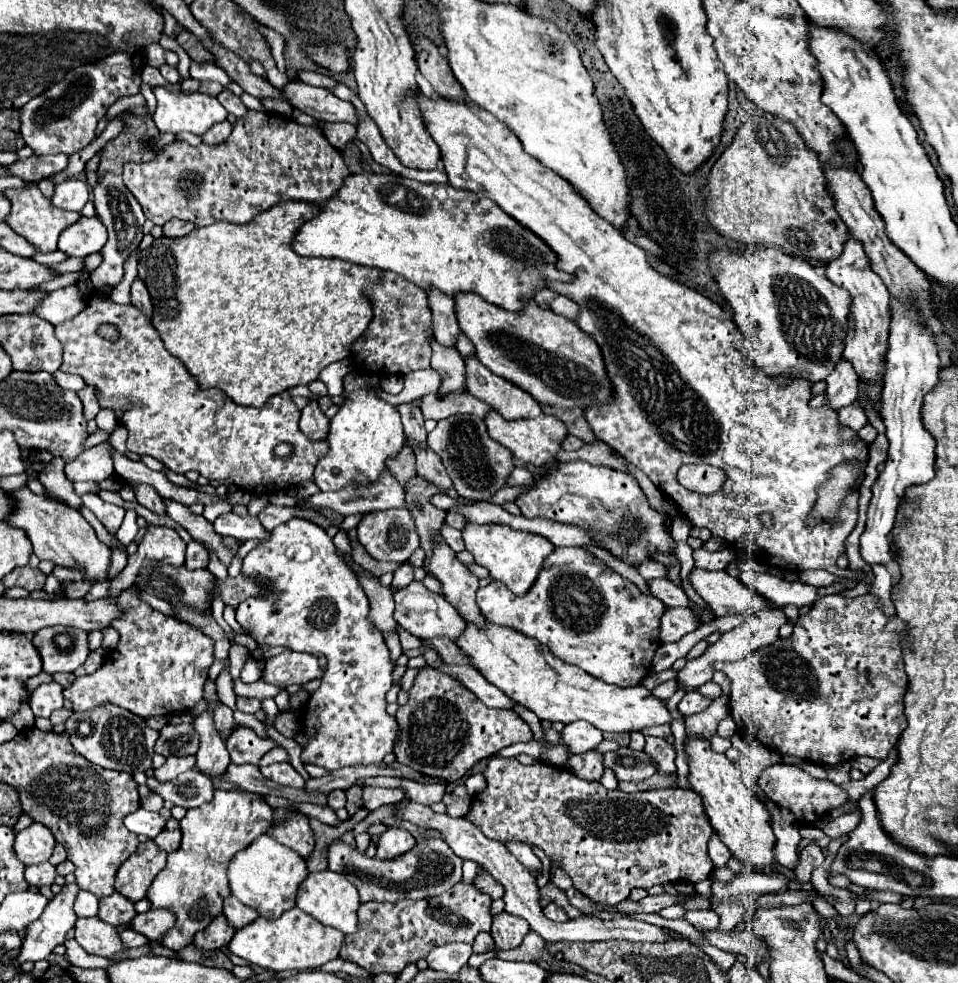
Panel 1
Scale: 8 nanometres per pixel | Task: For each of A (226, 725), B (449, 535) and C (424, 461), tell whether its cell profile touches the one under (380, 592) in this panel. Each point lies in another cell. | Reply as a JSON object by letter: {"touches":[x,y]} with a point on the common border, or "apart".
{"A":"apart","B":"apart","C":"apart"}

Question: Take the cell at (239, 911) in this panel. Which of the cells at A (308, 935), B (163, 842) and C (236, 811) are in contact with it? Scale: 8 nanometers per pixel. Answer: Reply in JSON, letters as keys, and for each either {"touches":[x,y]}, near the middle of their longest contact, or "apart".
{"A":{"touches":[247,925]},"B":"apart","C":{"touches":[224,901]}}

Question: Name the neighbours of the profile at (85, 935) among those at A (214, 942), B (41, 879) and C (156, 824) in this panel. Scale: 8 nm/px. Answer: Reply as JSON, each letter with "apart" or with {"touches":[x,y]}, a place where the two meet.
{"A":"apart","B":"apart","C":"apart"}

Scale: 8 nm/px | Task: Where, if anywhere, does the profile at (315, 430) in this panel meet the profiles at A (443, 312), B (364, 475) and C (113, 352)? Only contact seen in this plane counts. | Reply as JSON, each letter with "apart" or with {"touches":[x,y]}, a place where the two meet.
{"A":"apart","B":{"touches":[328,428]},"C":{"touches":[305,434]}}

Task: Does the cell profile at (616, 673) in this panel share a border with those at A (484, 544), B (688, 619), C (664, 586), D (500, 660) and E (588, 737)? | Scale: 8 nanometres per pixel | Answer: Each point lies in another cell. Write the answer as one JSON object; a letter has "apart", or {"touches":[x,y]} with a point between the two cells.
{"A":{"touches":[533,583]},"B":{"touches":[660,625]},"C":{"touches":[660,600]},"D":{"touches":[561,658]},"E":"apart"}

